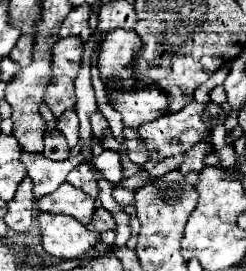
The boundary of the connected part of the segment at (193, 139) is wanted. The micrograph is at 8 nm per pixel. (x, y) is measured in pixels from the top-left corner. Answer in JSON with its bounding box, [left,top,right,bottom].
[137,101,221,159]

